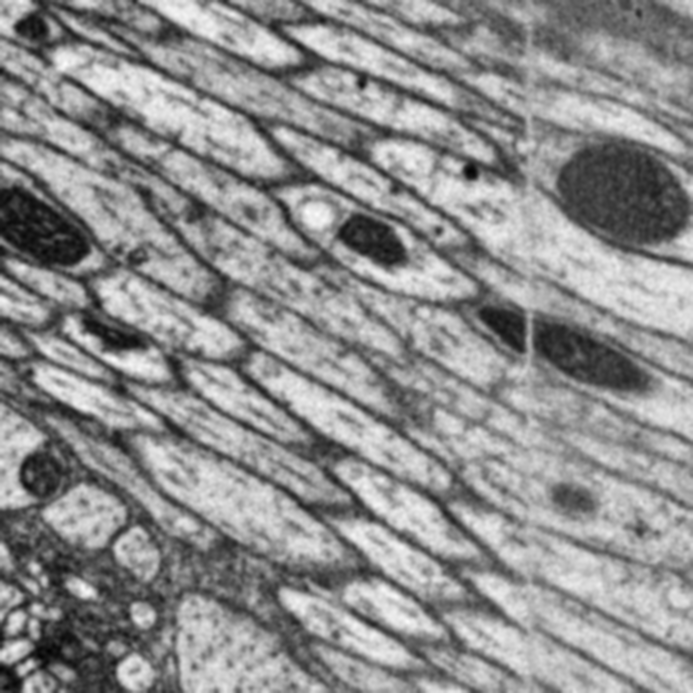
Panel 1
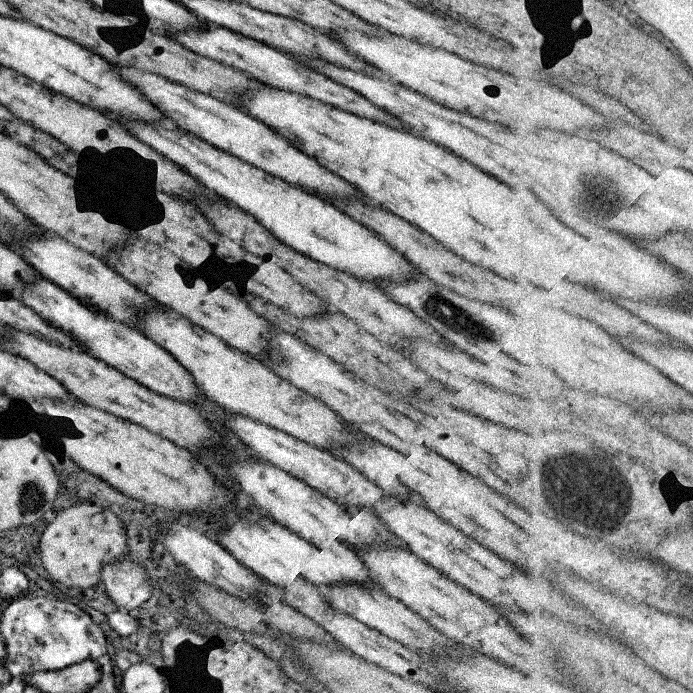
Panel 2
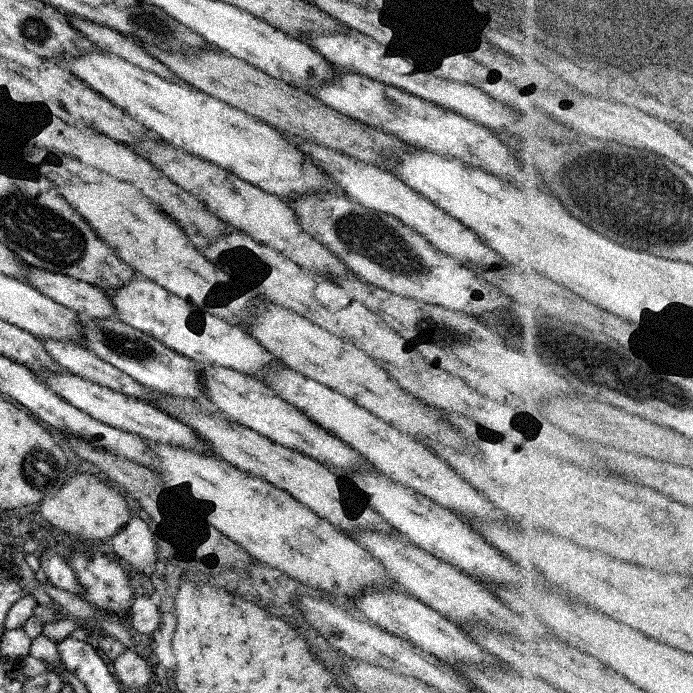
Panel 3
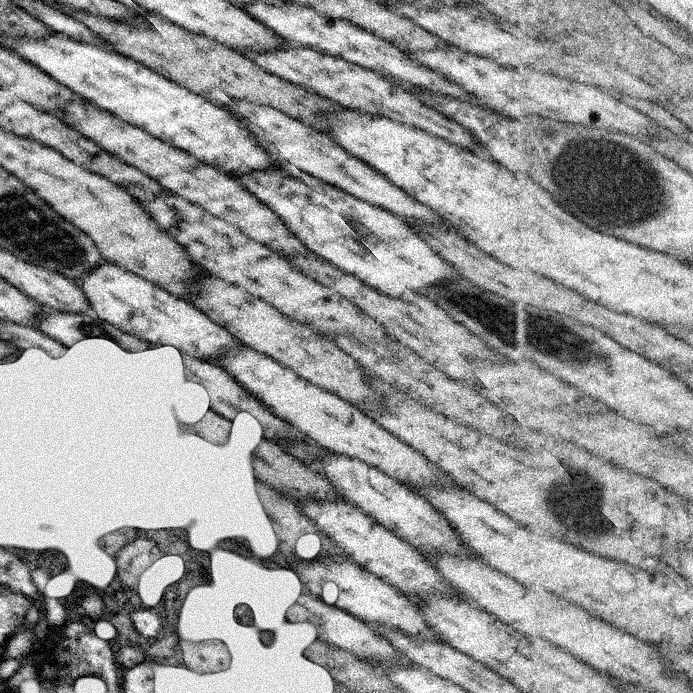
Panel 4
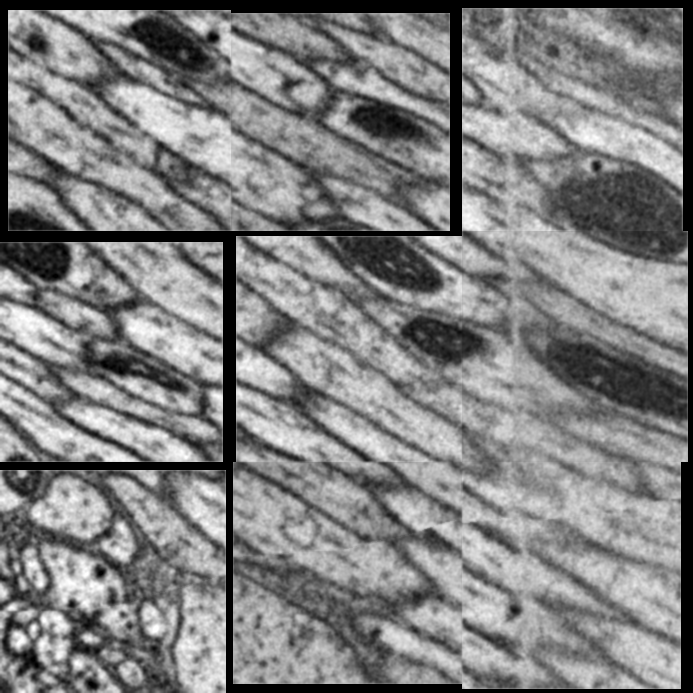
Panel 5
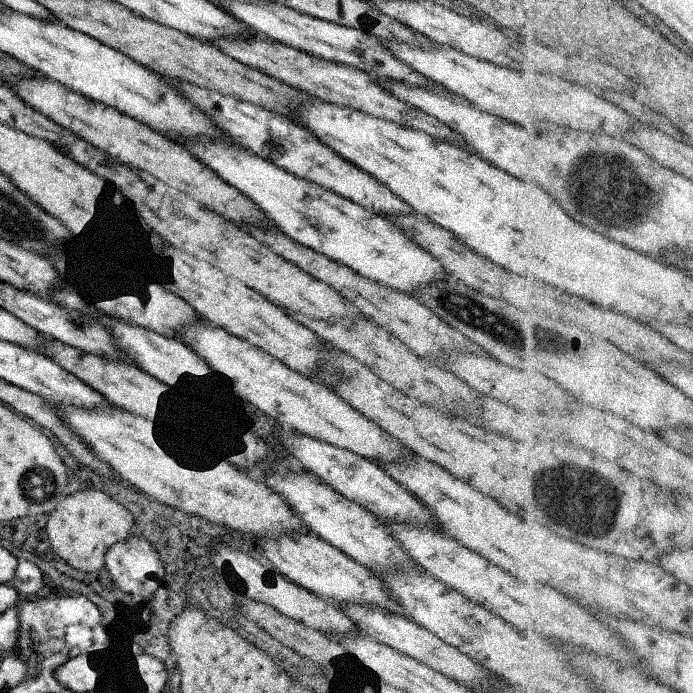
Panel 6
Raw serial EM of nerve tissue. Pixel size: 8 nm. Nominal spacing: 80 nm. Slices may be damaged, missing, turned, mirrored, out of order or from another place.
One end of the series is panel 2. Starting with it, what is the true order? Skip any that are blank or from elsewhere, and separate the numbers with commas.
2, 6, 4, 1, 3, 5

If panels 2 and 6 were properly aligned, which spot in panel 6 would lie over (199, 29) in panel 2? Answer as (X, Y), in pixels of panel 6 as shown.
(206, 22)

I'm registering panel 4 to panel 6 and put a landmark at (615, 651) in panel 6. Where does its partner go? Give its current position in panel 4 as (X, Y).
(623, 659)

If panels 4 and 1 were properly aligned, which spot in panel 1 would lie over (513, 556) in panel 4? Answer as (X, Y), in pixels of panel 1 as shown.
(505, 548)

